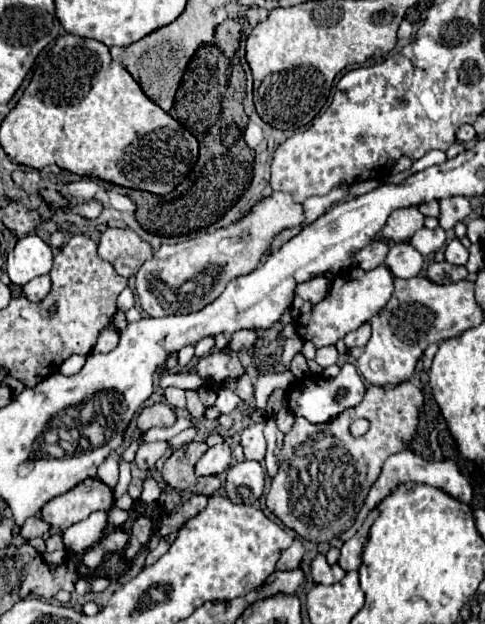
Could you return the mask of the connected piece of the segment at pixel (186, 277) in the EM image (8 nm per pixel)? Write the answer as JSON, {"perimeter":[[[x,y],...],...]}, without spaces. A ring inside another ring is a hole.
{"perimeter":[[[273,192],[251,206],[241,220],[231,222],[213,234],[201,234],[173,246],[163,244],[135,274],[135,288],[141,308],[153,318],[197,312],[199,308],[211,304],[219,292],[223,292],[223,284],[227,284],[227,280],[233,280],[239,276],[239,272],[255,270],[267,256],[277,234],[281,234],[285,228],[299,226],[303,220],[303,204],[293,202],[287,192]]]}

